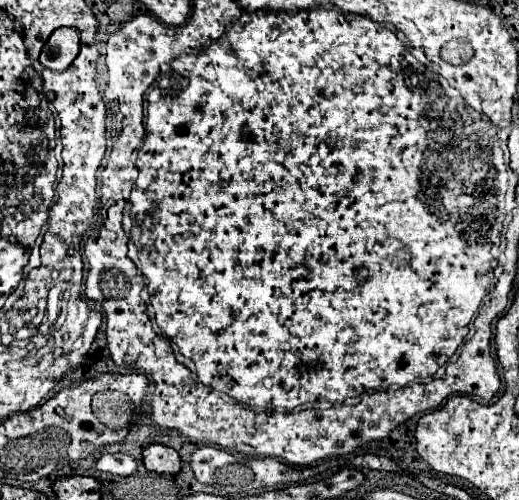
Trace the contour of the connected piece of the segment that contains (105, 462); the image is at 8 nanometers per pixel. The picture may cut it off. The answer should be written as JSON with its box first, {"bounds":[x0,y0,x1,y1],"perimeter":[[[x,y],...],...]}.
{"bounds":[96,454,138,476],"perimeter":[[[104,454],[96,466],[102,472],[110,472],[116,476],[132,476],[138,468],[138,462],[128,454]]]}

